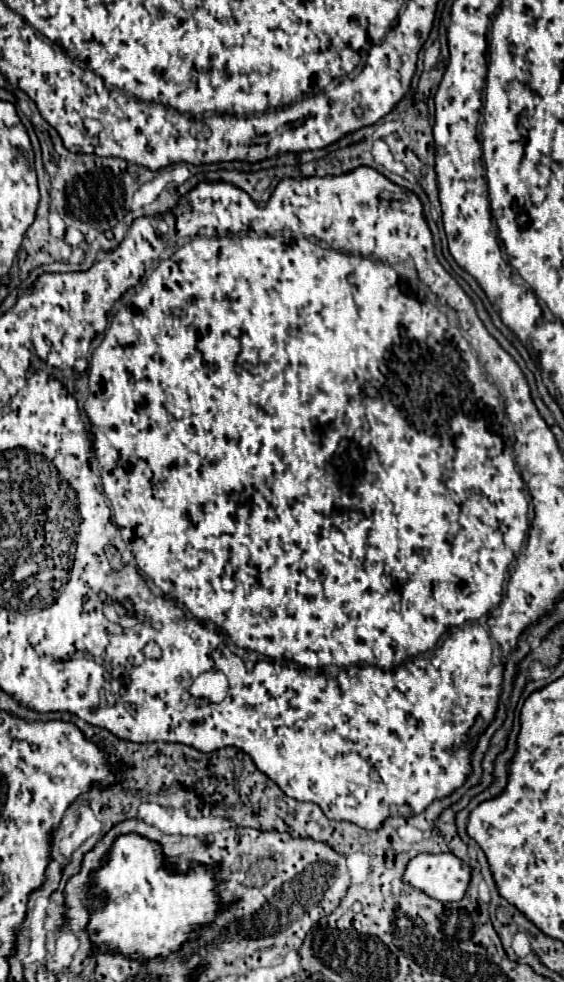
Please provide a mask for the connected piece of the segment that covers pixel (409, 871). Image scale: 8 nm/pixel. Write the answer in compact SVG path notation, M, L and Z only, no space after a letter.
M419 853L403 873L403 881L437 901L459 901L469 885L469 869L453 853Z

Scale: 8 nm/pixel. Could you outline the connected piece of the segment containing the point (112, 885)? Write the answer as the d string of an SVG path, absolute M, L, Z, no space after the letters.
M123 835L113 843L109 863L95 873L93 893L109 895L103 909L93 911L89 931L97 949L113 947L127 957L153 959L179 949L183 941L195 937L195 927L211 923L219 905L213 887L217 879L205 867L193 867L187 875L169 875L161 867L159 845L139 837Z

